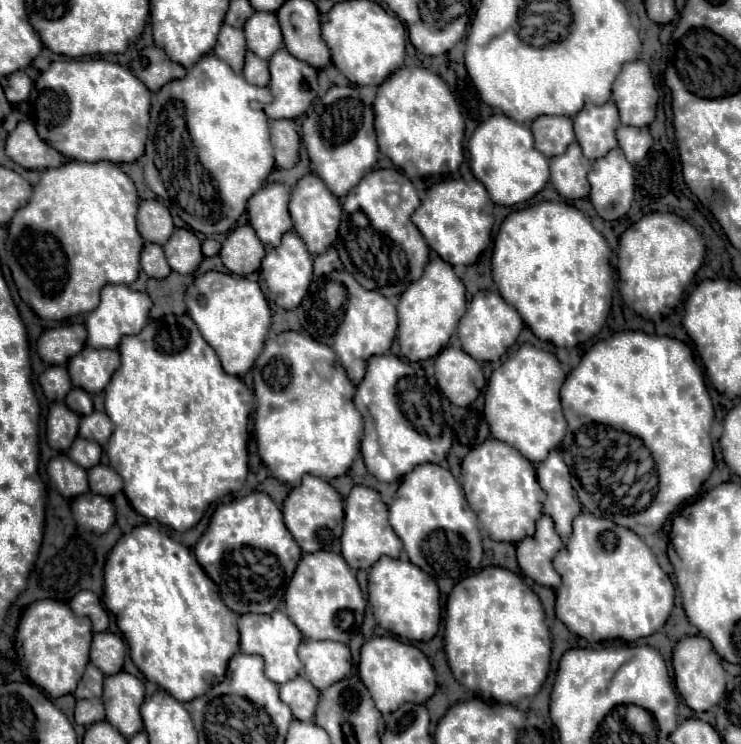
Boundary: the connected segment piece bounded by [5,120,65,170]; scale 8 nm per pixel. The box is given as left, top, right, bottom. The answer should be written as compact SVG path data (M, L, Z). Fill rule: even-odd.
M21 120L13 132L7 136L5 154L27 170L45 170L57 168L65 162L65 158L55 150L49 148L35 132L29 120Z

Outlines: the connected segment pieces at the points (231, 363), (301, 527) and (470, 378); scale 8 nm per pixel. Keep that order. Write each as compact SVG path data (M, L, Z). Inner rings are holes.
M205 272L187 288L185 304L227 374L243 376L259 356L271 328L271 310L257 282L225 272Z
M305 476L305 480L301 480L301 484L287 494L283 502L283 518L285 518L285 526L289 528L289 532L293 534L295 542L303 552L317 552L317 550L339 552L343 500L329 482L317 476Z
M443 348L439 352L435 358L435 380L455 406L469 406L485 386L481 366L471 356L465 356L461 348Z

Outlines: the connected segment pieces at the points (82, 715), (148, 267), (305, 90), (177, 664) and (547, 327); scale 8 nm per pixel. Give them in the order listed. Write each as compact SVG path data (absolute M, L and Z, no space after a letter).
M89 698L89 700L77 700L75 704L75 722L89 726L93 720L105 720L101 698Z
M147 242L141 252L141 268L151 278L167 278L171 268L163 256L163 248L159 244Z
M279 48L273 58L269 60L269 72L271 72L271 82L269 90L273 94L273 102L265 106L265 114L271 120L281 120L281 118L297 118L301 116L311 102L317 96L319 84L317 84L317 70L303 60L297 60L293 54L289 54L285 48Z
M139 524L129 534L121 536L109 552L103 568L105 578L105 606L115 614L117 626L129 644L129 656L133 664L145 674L149 682L165 688L175 700L189 702L203 696L221 676L225 676L225 664L239 650L237 614L225 608L217 586L203 568L193 560L193 552L181 542L169 538L155 524Z
M543 200L523 210L515 210L503 220L495 236L491 272L499 294L507 304L517 308L523 322L539 340L547 340L563 348L573 348L599 334L605 324L611 308L613 288L609 254L611 250L605 238L593 228L585 212L569 206L567 202Z

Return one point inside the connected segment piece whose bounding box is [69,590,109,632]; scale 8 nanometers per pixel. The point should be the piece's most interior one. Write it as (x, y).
(86, 603)

